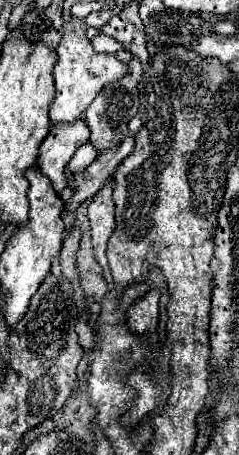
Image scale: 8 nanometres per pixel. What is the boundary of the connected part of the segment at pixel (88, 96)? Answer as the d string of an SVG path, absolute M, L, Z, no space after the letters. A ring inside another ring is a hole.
M71 18L63 22L63 38L57 46L57 54L59 60L55 64L55 100L51 104L49 110L49 118L53 124L57 122L75 122L83 116L83 112L89 108L89 104L95 100L95 96L107 86L117 82L119 78L123 78L129 72L129 66L125 62L121 62L117 58L117 54L105 54L105 52L97 52L93 50L91 42L85 36L87 24L83 18Z

